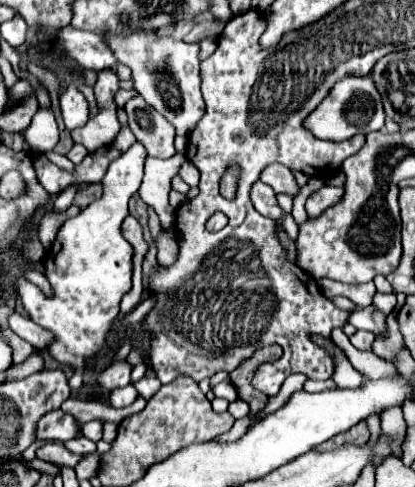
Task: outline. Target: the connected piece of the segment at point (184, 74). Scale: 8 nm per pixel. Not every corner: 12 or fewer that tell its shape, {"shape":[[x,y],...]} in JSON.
{"shape":[[106,37],[146,103],[190,135],[206,113],[198,45]]}

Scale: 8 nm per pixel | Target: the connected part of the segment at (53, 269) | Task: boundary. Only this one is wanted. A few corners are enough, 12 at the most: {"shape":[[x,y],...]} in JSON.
{"shape":[[142,143],[110,163],[104,195],[62,223],[46,253],[54,297],[30,281],[24,309],[76,369],[132,289],[120,225],[144,177]]}

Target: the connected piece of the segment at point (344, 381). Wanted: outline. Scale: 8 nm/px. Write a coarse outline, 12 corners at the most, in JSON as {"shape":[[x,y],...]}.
{"shape":[[336,347],[332,379],[342,389],[362,385],[362,375]]}

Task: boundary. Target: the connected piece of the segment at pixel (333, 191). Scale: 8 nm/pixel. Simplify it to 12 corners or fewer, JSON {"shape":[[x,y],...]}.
{"shape":[[324,185],[306,201],[308,217],[336,205],[344,187]]}

